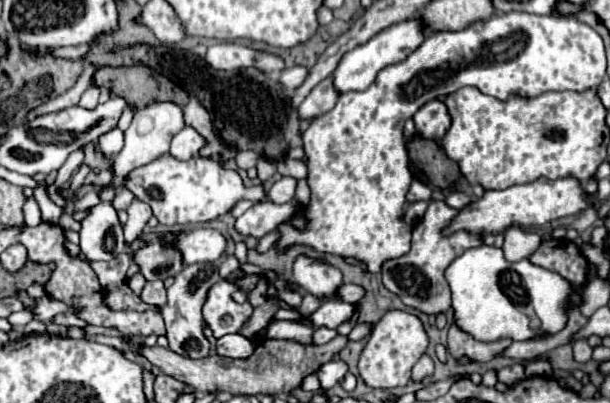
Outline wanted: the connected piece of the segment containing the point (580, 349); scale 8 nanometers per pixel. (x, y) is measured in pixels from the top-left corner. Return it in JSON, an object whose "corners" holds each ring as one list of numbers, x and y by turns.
{"corners":[[579,339,579,341,573,343,573,357,575,357,575,361,587,363,591,359,591,353,593,353,593,349,589,347,587,339]]}

